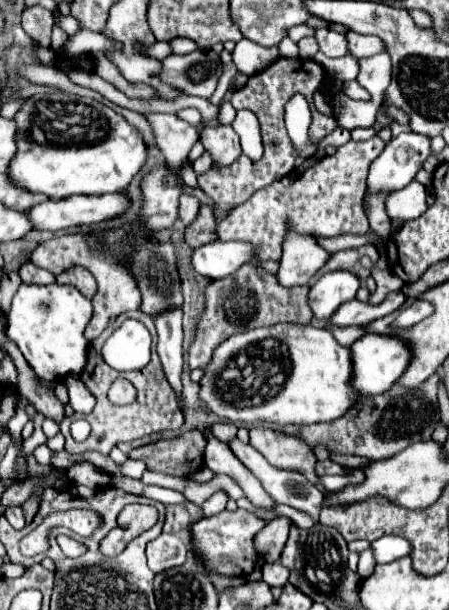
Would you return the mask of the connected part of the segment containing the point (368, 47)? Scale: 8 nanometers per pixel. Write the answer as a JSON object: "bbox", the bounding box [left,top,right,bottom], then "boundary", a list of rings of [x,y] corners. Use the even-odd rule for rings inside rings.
{"bbox":[347,32,387,58],"boundary":[[[347,32],[347,40],[349,40],[349,52],[357,58],[369,58],[371,54],[379,54],[379,52],[387,52],[385,42],[379,36],[363,36],[357,32]]]}

